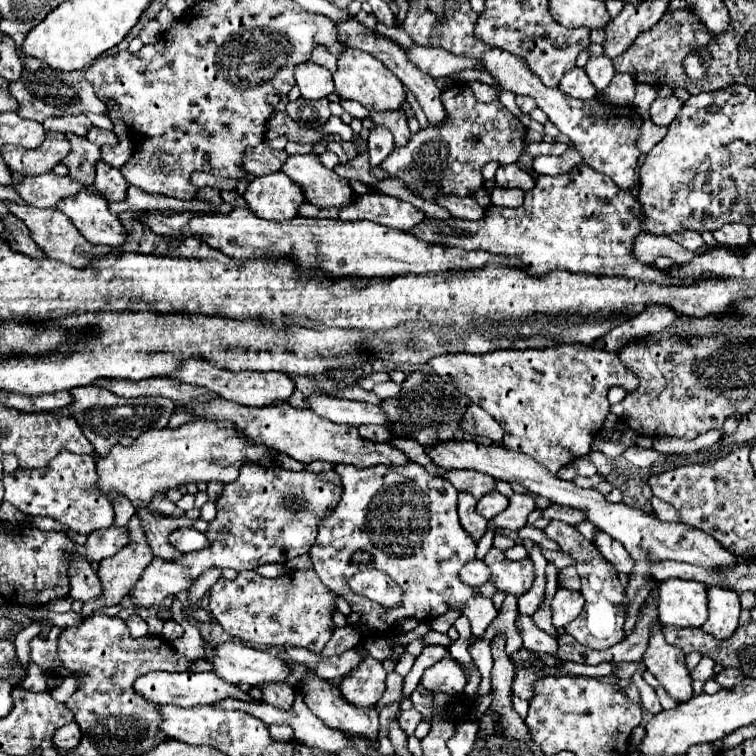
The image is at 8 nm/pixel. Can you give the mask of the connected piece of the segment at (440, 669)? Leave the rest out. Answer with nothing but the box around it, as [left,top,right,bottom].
[421,654,467,696]

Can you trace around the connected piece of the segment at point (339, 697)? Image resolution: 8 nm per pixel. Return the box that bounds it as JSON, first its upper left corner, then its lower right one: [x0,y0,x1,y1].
[299,674,379,738]

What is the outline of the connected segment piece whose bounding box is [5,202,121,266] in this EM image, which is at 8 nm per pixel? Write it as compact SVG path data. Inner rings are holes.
M5 202L5 204L9 208L9 212L13 212L17 218L21 218L25 222L25 226L29 228L33 240L45 252L45 256L49 256L53 260L59 260L59 262L69 264L69 266L81 266L81 264L89 264L89 260L95 254L101 254L101 252L121 252L119 248L105 248L105 246L87 244L85 238L77 232L73 222L69 220L69 216L65 216L59 210L45 210L45 208L35 208L31 204L15 204L15 202Z

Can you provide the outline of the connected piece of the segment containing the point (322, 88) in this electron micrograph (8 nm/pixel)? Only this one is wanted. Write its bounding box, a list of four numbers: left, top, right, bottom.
[295,62,333,100]

